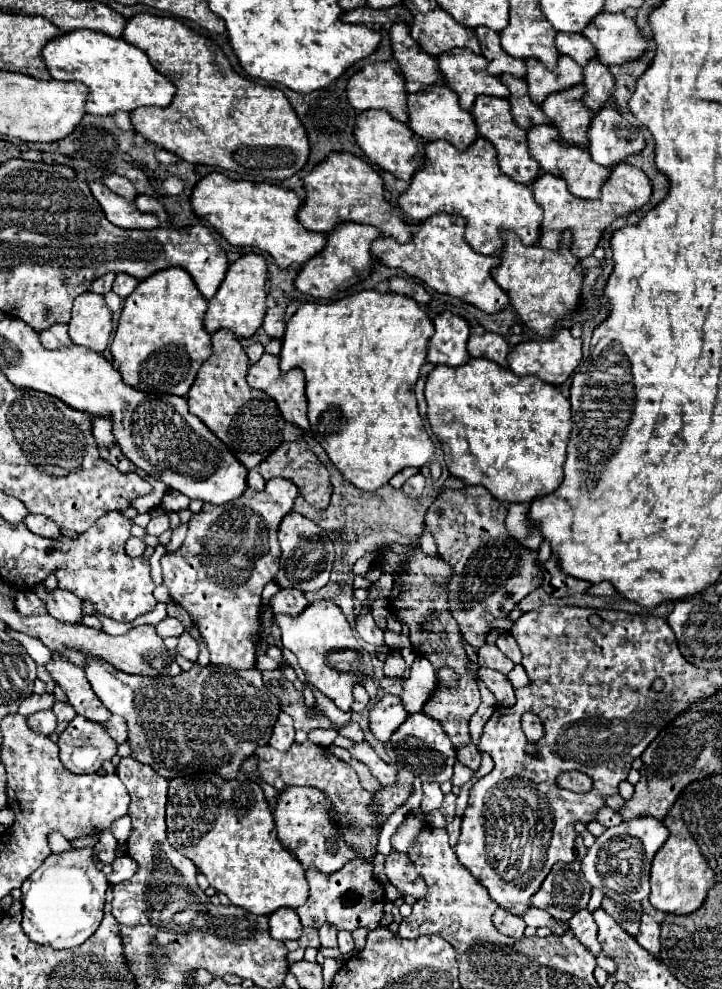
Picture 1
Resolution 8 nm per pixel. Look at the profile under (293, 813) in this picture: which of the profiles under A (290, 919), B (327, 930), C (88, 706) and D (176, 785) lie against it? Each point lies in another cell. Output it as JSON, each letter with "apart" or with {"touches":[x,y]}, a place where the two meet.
{"A":"apart","B":"apart","C":"apart","D":{"touches":[284,846]}}

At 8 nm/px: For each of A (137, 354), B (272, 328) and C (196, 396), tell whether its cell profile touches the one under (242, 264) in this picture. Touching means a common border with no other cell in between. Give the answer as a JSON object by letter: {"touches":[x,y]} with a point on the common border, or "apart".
{"A":{"touches":[203,319]},"B":{"touches":[263,318]},"C":{"touches":[227,329]}}

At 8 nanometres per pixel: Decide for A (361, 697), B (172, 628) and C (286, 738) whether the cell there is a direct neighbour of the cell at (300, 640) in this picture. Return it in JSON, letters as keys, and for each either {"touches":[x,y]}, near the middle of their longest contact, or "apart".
{"A":{"touches":[352,695]},"B":"apart","C":"apart"}

